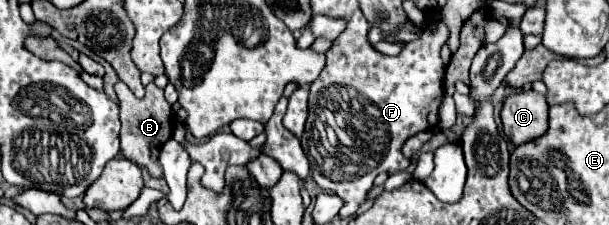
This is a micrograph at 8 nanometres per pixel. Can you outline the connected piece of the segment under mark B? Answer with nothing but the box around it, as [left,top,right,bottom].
[115,81,173,178]

